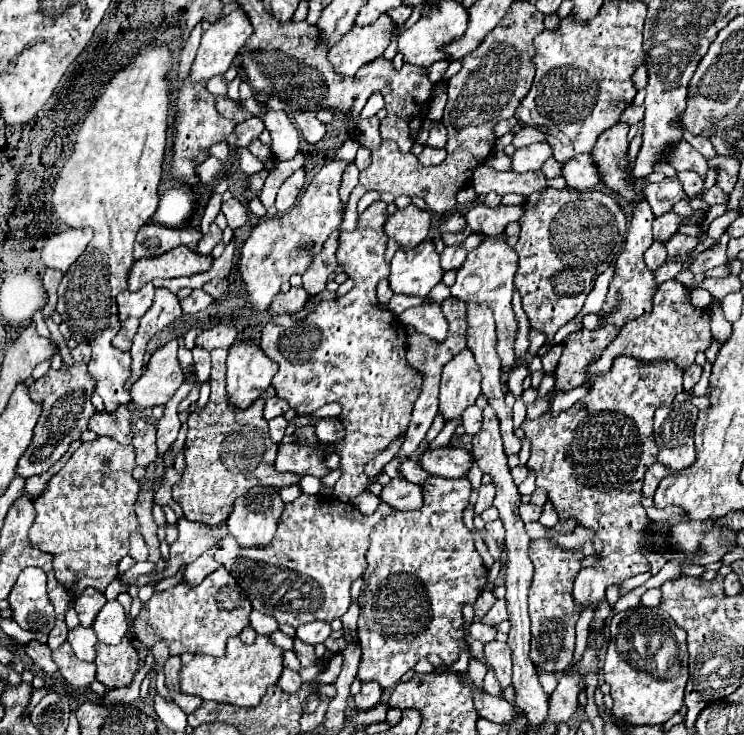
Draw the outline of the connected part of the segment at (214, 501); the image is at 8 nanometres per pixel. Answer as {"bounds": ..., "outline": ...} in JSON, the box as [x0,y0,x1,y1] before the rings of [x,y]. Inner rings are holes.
{"bounds":[172,350,300,526],"outline":[[[212,350],[210,354],[212,354],[212,374],[210,374],[212,394],[210,394],[210,402],[208,402],[206,408],[194,410],[188,416],[188,438],[186,438],[186,452],[184,452],[186,468],[182,472],[180,482],[174,484],[172,496],[182,506],[184,516],[188,520],[204,522],[208,526],[220,526],[232,514],[232,502],[240,494],[246,494],[254,486],[274,486],[274,488],[292,486],[292,484],[298,484],[300,478],[296,478],[294,474],[280,474],[280,472],[274,470],[278,444],[271,440],[268,422],[262,416],[264,400],[258,398],[246,410],[230,406],[230,400],[228,400],[228,394],[226,394],[226,374],[224,374],[228,352],[226,350]]]}

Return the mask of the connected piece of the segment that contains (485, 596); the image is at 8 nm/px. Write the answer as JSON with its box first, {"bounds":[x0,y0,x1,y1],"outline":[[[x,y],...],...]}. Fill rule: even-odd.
{"bounds":[474,590,496,618],"outline":[[[484,590],[478,598],[476,598],[476,602],[474,602],[474,610],[476,610],[476,616],[478,618],[482,618],[482,616],[486,616],[486,612],[492,608],[492,604],[496,602],[496,598],[494,598],[494,594],[492,592],[488,592],[488,590]]]}

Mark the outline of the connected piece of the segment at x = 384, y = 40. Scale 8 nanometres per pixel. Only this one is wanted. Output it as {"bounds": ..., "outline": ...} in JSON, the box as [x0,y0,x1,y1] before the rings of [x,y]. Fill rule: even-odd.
{"bounds":[328,14,394,76],"outline":[[[382,14],[376,22],[352,28],[344,38],[328,52],[328,60],[334,72],[340,76],[354,76],[362,66],[374,62],[390,44],[390,30],[394,22],[388,14]]]}

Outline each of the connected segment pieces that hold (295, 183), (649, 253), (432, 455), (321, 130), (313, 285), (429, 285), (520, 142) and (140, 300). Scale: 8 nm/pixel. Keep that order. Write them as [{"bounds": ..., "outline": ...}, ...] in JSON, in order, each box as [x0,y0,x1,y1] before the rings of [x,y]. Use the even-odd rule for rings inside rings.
[{"bounds":[276,168,306,214],"outline":[[[300,168],[296,170],[278,190],[278,196],[276,196],[276,208],[280,214],[288,212],[290,208],[294,208],[296,204],[296,198],[300,196],[302,188],[304,188],[304,182],[306,182],[306,170]]]},{"bounds":[644,242,666,272],"outline":[[[654,242],[644,254],[644,262],[652,272],[656,272],[664,264],[664,260],[666,260],[666,250],[662,242]]]},{"bounds":[418,446,472,478],"outline":[[[442,446],[434,450],[426,450],[420,454],[418,464],[432,476],[442,476],[442,478],[462,478],[472,466],[472,456],[470,452],[462,448],[452,448],[452,446]]]},{"bounds":[294,112,326,144],"outline":[[[296,112],[294,114],[294,122],[296,122],[298,130],[302,132],[302,136],[310,144],[320,142],[324,138],[324,134],[326,134],[326,126],[312,112]]]},{"bounds":[302,230,340,296],"outline":[[[334,230],[330,234],[330,238],[324,242],[324,248],[322,252],[318,252],[308,270],[302,274],[302,280],[304,280],[304,288],[310,296],[316,296],[320,294],[324,288],[326,288],[326,282],[330,278],[330,274],[336,270],[338,262],[336,262],[336,250],[338,250],[338,236],[340,236],[340,230]]]},{"bounds":[388,242,444,296],"outline":[[[422,242],[412,250],[400,248],[390,264],[392,270],[388,282],[394,294],[428,296],[444,274],[432,242]]]},{"bounds":[512,128,544,148],"outline":[[[520,128],[514,134],[512,144],[514,144],[514,148],[522,148],[522,146],[528,146],[528,144],[540,142],[540,140],[544,140],[544,136],[540,134],[540,130],[536,130],[536,128]]]},{"bounds":[118,284,154,322],"outline":[[[144,284],[138,292],[128,292],[124,290],[118,296],[118,310],[120,310],[120,320],[124,322],[130,316],[142,318],[144,312],[148,312],[148,308],[154,302],[154,286],[152,284]]]}]

